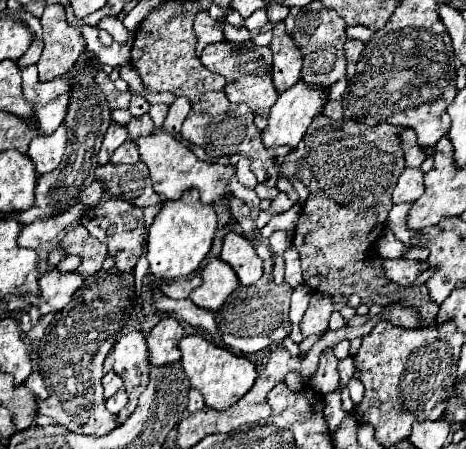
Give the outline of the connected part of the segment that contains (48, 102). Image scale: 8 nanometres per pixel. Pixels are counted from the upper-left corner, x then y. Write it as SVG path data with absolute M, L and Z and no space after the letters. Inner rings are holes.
M24 66L20 68L22 82L24 82L24 96L36 106L36 122L44 130L44 134L52 134L64 120L66 108L68 108L68 96L70 96L70 82L68 74L54 80L54 90L48 90L48 82L38 80L36 66Z

